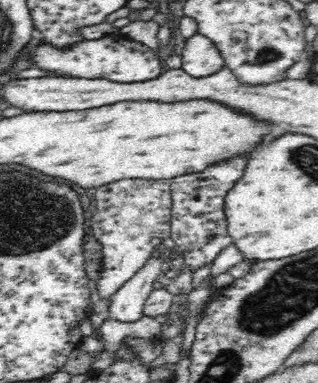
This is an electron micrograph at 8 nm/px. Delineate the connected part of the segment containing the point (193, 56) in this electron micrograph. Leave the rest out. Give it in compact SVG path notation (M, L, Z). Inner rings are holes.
M198 33L185 42L181 61L181 69L191 78L206 78L225 64L210 40Z

